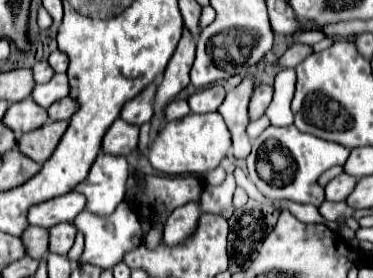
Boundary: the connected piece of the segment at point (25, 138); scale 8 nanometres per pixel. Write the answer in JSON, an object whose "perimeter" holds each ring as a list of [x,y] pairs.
{"perimeter":[[[48,122],[38,130],[22,134],[18,140],[18,148],[28,158],[44,164],[52,156],[54,148],[58,146],[58,140],[62,140],[62,134],[66,132],[66,128],[68,128],[68,122]]]}

